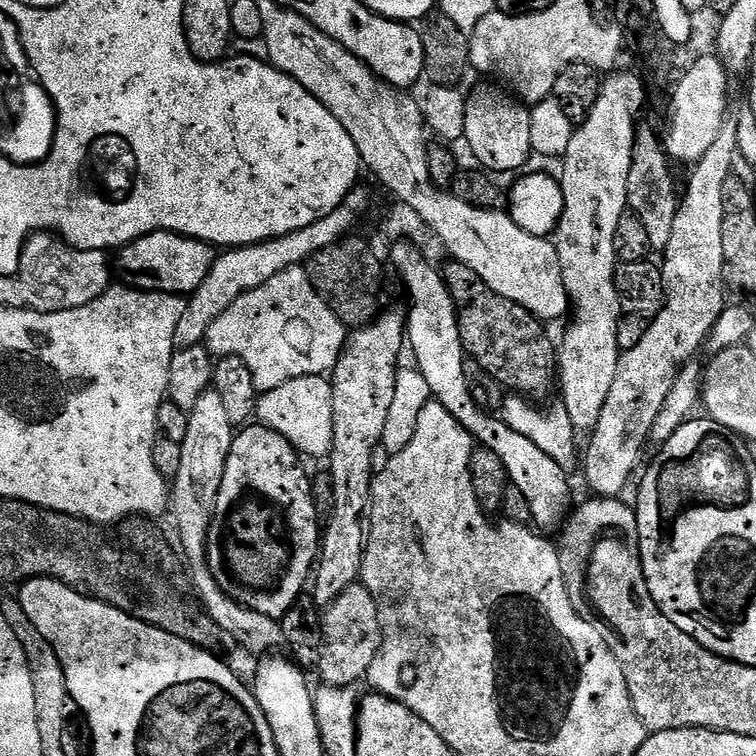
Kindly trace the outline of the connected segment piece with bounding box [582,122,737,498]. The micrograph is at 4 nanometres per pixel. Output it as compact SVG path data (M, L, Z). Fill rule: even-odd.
M728 122L722 130L718 130L718 138L714 138L714 146L702 154L702 158L691 165L688 176L688 189L683 189L679 201L674 231L670 233L670 242L662 249L664 264L664 305L656 319L644 329L639 340L625 347L620 354L618 370L614 370L614 386L610 386L610 394L606 394L606 404L602 406L602 418L598 418L596 427L587 437L588 449L582 452L582 468L588 484L595 495L600 498L616 498L628 484L640 455L644 452L644 443L650 440L654 426L654 418L662 410L666 402L666 394L670 394L676 375L685 364L693 359L692 356L699 348L705 347L712 327L723 314L726 301L724 292L724 263L722 262L722 186L726 186L729 176L733 175L732 156L737 155L736 125Z

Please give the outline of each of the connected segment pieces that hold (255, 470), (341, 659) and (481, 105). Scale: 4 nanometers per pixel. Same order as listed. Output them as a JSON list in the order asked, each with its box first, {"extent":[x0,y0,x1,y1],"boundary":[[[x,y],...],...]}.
[{"extent":[208,422,322,620],"boundary":[[[252,422],[241,427],[235,433],[230,446],[230,454],[226,458],[226,474],[222,474],[222,486],[218,486],[216,511],[213,512],[212,521],[208,527],[208,569],[214,578],[214,582],[218,582],[221,590],[242,606],[246,606],[250,610],[258,610],[258,614],[266,614],[275,620],[279,620],[280,617],[284,616],[286,610],[290,610],[290,606],[294,606],[296,599],[305,591],[306,585],[314,572],[314,565],[318,559],[322,539],[322,519],[315,512],[314,502],[311,500],[312,481],[309,473],[304,473],[303,466],[296,464],[296,459],[298,459],[296,449],[282,434],[264,427],[259,422]]]},{"extent":[319,583,380,686],"boundary":[[[363,583],[351,584],[334,602],[323,609],[320,618],[321,666],[319,678],[325,684],[346,686],[361,683],[380,650],[380,615],[376,599]]]},{"extent":[464,82,533,173],"boundary":[[[484,82],[481,88],[476,88],[471,93],[467,93],[464,102],[464,140],[470,151],[476,155],[476,160],[481,169],[489,173],[496,172],[516,172],[519,173],[528,156],[533,155],[532,143],[530,142],[530,118],[531,111],[513,93],[497,86],[492,82]]]}]

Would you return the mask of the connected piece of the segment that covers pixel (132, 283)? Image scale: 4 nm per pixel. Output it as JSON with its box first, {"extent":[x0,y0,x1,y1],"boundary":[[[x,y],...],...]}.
{"extent":[114,232,217,297],"boundary":[[[152,232],[119,249],[117,256],[120,257],[117,260],[115,257],[114,272],[119,279],[120,276],[124,279],[121,281],[129,288],[139,288],[142,292],[169,292],[175,296],[187,297],[194,290],[198,290],[202,282],[206,282],[206,274],[210,274],[217,255],[217,249],[213,245],[197,240],[194,236],[179,236],[177,232]]]}

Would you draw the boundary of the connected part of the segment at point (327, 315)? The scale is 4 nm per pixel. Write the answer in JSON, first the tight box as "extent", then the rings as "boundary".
{"extent":[206,267,346,394],"boundary":[[[307,267],[287,268],[282,274],[274,274],[270,282],[249,292],[243,292],[226,311],[208,327],[206,347],[213,357],[237,356],[250,366],[254,374],[257,393],[263,394],[303,376],[324,376],[335,368],[344,349],[346,326],[326,306],[326,302],[314,290]]]}

